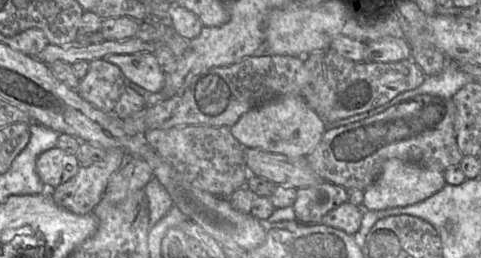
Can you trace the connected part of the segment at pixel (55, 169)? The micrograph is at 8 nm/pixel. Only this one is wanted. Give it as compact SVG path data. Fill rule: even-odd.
M56 147L44 151L36 160L38 176L48 191L74 177L80 167L75 155L68 154Z

